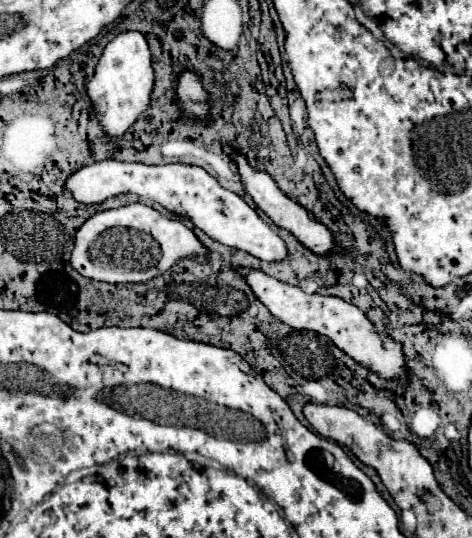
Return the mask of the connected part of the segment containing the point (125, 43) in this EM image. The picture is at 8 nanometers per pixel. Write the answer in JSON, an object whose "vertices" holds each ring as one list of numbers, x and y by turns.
{"vertices":[[134,30,120,32,114,40,106,44,100,62,94,70,94,76,86,84,88,98,108,138,120,138,136,124,136,118,140,118,140,114,148,108,152,86,154,86,154,68,146,36]]}

